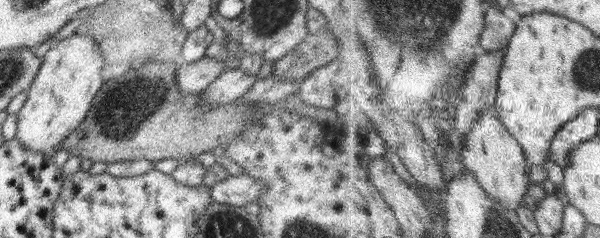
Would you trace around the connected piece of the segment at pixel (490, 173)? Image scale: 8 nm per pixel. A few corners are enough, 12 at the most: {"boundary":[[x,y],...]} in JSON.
{"boundary":[[496,108],[463,138],[462,160],[518,210],[532,163]]}

